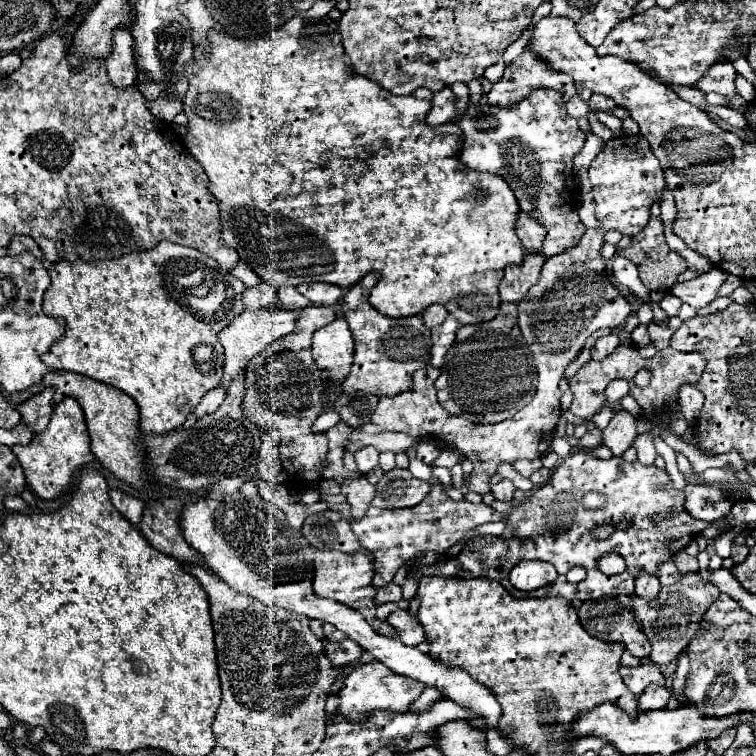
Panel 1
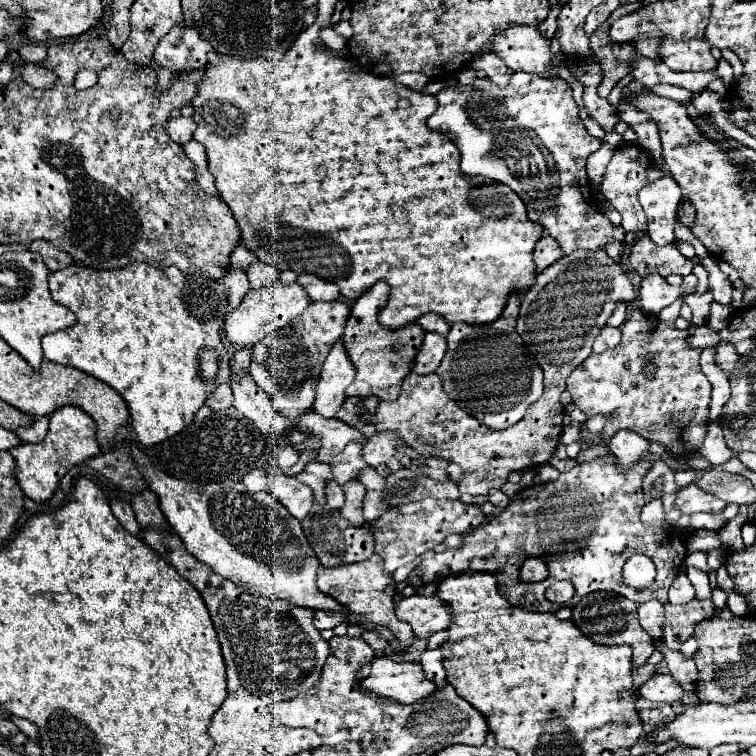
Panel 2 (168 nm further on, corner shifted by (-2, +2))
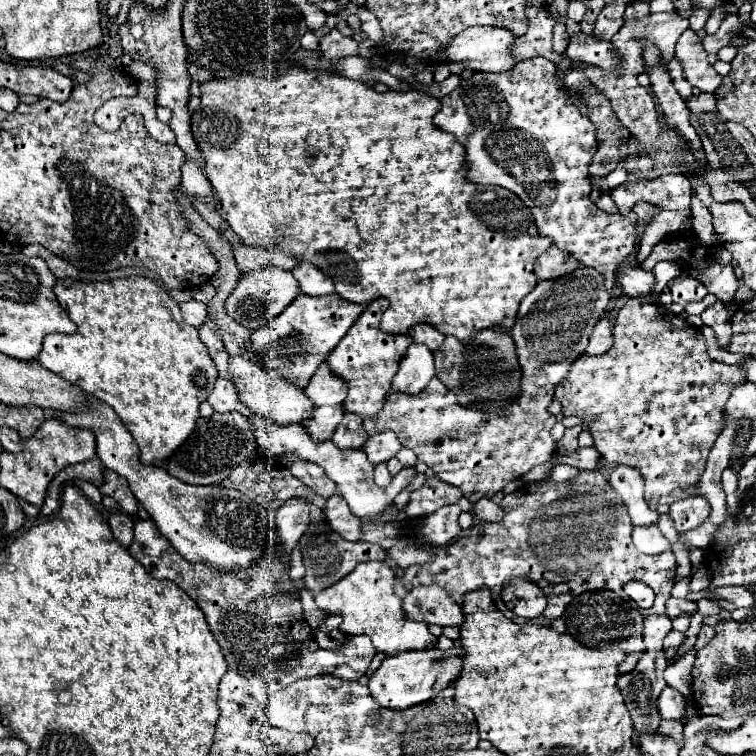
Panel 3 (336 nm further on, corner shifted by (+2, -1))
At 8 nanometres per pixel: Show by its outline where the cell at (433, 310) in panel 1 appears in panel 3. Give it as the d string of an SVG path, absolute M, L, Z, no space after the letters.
M417 323L413 329L411 329L411 337L415 343L423 343L427 345L429 349L439 349L445 335L439 333L437 329L433 329L433 325L425 325L425 323Z

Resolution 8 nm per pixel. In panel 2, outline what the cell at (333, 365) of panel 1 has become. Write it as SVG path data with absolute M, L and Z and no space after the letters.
M343 342L333 344L315 390L313 410L325 418L333 418L345 400L345 388L355 380L355 368L347 358Z

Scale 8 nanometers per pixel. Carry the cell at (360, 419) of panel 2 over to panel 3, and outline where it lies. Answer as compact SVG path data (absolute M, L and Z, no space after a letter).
M346 412L341 423L337 425L331 441L341 449L359 449L367 441L367 431L363 428L361 416Z

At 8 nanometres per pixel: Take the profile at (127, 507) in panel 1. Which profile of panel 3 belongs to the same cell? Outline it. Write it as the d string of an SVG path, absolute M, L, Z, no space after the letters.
M113 513L109 517L109 527L111 527L115 539L123 547L131 545L131 541L133 541L133 517L129 517L125 513Z

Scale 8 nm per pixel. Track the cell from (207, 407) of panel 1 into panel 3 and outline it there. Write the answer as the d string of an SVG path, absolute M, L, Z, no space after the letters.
M217 379L215 383L215 389L211 391L211 395L207 397L207 401L211 403L211 407L217 411L217 413L229 413L229 411L239 411L243 415L251 415L251 409L245 407L239 397L237 397L237 391L235 391L235 385L227 379Z

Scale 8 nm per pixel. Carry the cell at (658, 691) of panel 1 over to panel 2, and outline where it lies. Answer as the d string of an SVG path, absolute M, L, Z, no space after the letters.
M637 700L637 712L639 712L639 718L643 722L643 730L645 734L653 734L659 726L665 726L667 722L671 722L675 718L675 710L671 704L661 704L657 706L655 702L649 702L649 700Z

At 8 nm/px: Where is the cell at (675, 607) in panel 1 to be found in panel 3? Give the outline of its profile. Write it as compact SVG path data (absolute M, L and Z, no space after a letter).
M671 631L671 633L665 637L663 647L665 647L667 657L673 657L673 655L677 653L677 649L679 649L681 643L683 643L683 639L685 639L685 633L681 633L681 631Z

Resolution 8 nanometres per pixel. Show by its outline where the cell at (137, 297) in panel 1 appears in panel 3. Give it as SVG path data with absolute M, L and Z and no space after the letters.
M133 275L101 283L57 279L53 291L71 315L71 321L77 323L77 331L73 335L47 335L37 357L39 363L111 405L139 445L141 463L167 459L191 435L199 417L199 403L209 397L219 377L207 345L199 339L197 327L183 321L181 305L149 277Z

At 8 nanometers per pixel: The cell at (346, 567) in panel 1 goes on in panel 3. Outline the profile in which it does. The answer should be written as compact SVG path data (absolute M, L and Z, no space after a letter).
M367 561L357 565L357 569L353 569L349 577L337 581L337 585L331 585L321 593L313 593L313 599L317 607L325 609L327 613L343 615L343 623L339 627L343 633L369 635L375 649L385 655L431 649L437 643L437 637L429 633L425 623L415 623L405 619L405 613L401 609L401 599L393 593L395 583L397 583L397 575L387 563Z

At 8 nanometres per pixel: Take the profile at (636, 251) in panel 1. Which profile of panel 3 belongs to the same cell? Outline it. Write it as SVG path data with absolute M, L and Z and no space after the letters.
M675 277L669 281L669 287L673 293L673 301L679 305L687 305L691 301L701 301L707 295L705 285L701 285L693 277Z

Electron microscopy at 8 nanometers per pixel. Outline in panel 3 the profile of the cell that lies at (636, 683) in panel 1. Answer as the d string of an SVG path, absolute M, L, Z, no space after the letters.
M665 687L657 701L657 709L663 719L681 719L685 711L685 699L677 689Z

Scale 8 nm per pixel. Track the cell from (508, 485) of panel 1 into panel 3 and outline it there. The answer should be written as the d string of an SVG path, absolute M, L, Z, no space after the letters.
M483 497L481 501L477 501L473 505L473 513L483 521L501 521L501 517L503 517L503 509L487 497Z

